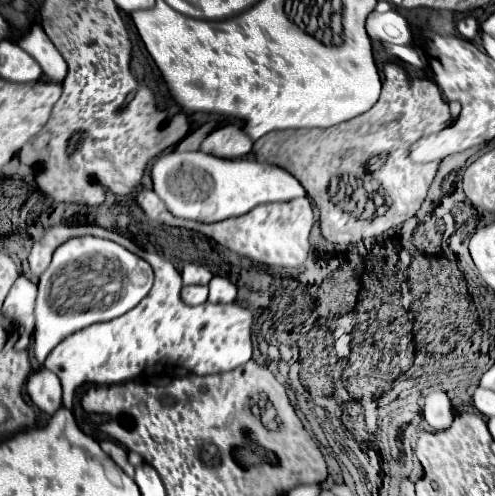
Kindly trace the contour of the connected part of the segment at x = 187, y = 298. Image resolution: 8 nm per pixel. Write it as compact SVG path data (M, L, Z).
M189 285L189 287L183 287L181 297L187 305L201 305L207 301L207 293L209 289L203 285Z

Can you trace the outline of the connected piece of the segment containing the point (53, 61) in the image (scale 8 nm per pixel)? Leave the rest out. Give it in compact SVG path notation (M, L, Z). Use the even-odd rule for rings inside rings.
M35 25L23 39L17 41L27 53L31 53L37 63L41 65L43 73L51 79L61 83L67 75L67 63L61 57L61 53L55 49L55 45L49 41L49 37L45 35L45 31L41 29L41 25Z

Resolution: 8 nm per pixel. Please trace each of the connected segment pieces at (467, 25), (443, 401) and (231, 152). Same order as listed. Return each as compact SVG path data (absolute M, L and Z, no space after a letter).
M463 17L463 19L459 19L457 29L459 29L459 33L461 33L465 39L469 39L469 41L471 41L471 39L477 35L479 25L477 25L477 21L475 21L473 17Z
M435 391L431 395L425 397L425 411L423 411L427 423L433 427L433 429L439 429L439 431L445 431L451 427L455 415L453 415L453 405L447 397L447 393L443 391Z
M237 125L219 127L213 133L209 133L201 143L203 153L225 157L225 159L245 157L251 151L251 147L253 147L253 141Z

